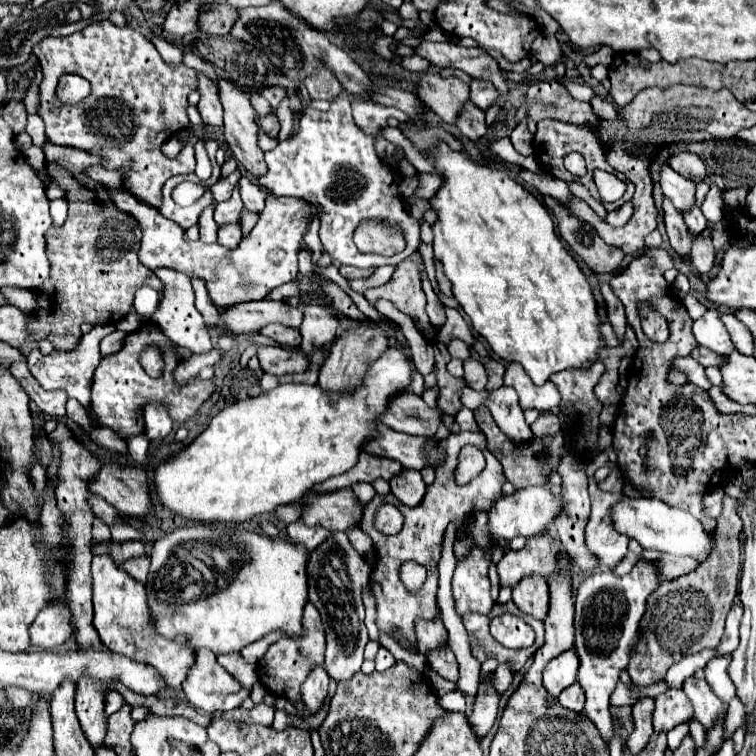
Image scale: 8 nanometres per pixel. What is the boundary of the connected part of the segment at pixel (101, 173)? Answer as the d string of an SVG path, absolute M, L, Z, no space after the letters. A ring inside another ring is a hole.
M103 167L91 169L89 175L91 175L95 181L103 183L105 187L109 187L109 189L115 189L115 185L121 185L121 181L123 181L123 177L119 177L117 173L113 173L113 169L103 169Z

